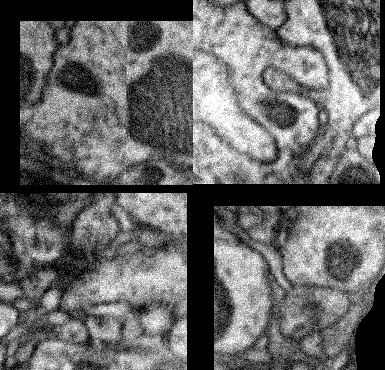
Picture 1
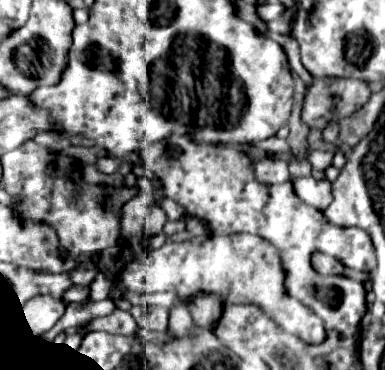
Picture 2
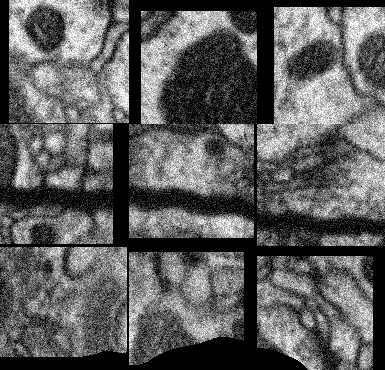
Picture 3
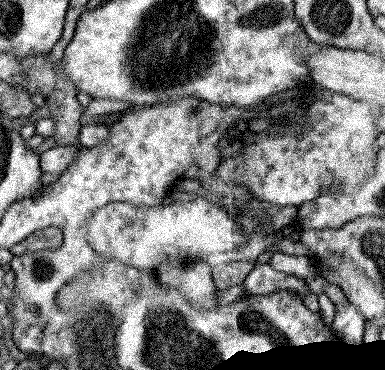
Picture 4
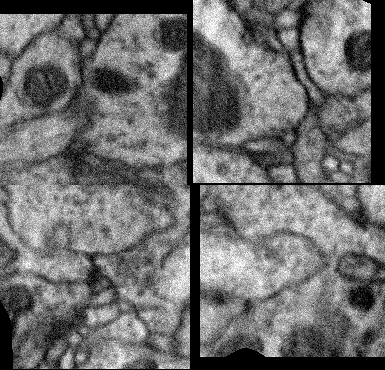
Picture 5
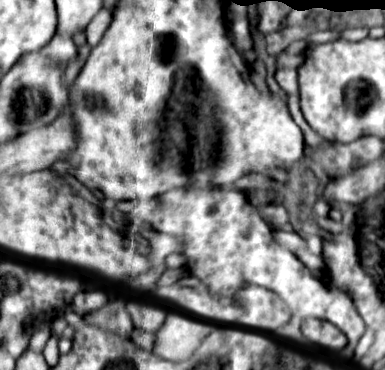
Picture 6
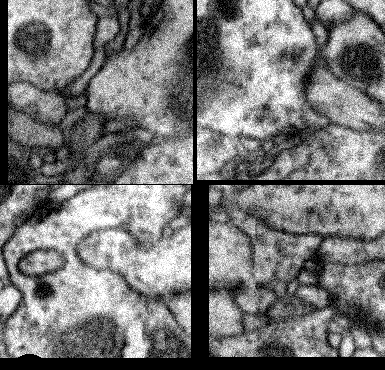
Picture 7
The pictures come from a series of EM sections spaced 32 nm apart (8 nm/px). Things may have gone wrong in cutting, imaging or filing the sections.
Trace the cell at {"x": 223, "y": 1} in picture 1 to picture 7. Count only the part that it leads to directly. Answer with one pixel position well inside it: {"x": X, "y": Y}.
{"x": 109, "y": 165}

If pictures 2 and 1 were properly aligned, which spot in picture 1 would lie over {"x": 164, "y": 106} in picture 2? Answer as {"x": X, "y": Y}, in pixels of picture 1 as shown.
{"x": 144, "y": 129}

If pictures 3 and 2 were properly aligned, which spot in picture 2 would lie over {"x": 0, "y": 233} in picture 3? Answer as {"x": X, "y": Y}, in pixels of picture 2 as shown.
{"x": 376, "y": 297}

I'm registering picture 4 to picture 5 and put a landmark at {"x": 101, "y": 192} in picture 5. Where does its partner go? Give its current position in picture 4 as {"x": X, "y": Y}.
{"x": 284, "y": 142}

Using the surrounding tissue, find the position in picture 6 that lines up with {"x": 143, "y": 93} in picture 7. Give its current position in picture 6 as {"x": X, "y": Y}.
{"x": 247, "y": 138}

